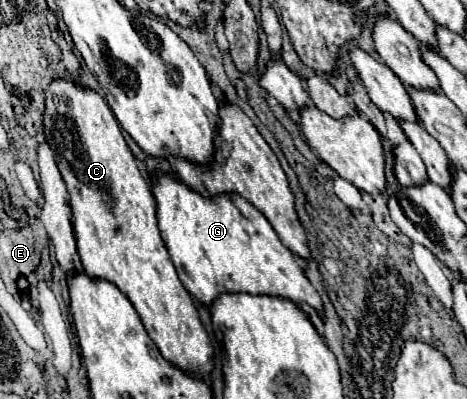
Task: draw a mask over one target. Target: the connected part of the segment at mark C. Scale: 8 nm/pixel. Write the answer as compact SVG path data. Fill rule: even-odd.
M70 79L52 81L46 93L44 133L72 197L72 223L84 273L90 279L114 283L130 299L146 333L168 363L200 379L210 375L212 343L160 237L156 199L106 101Z

